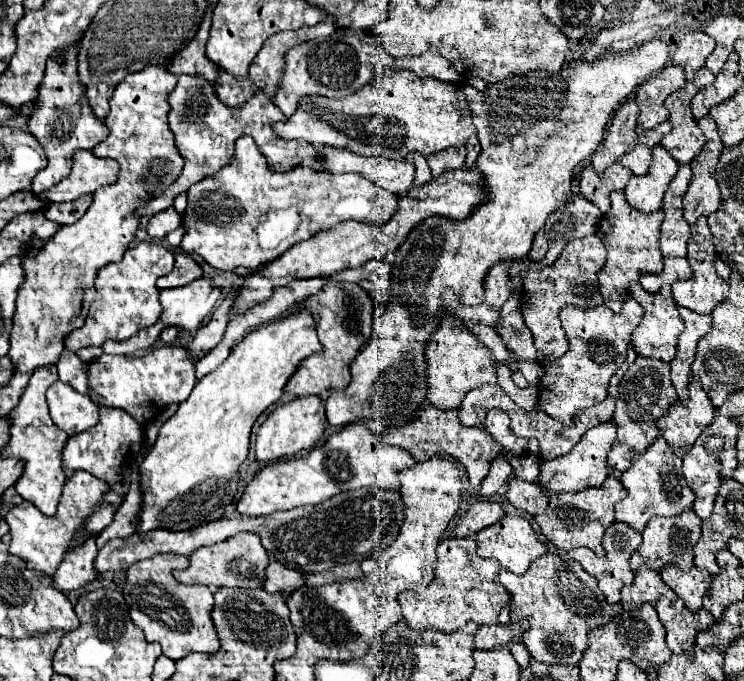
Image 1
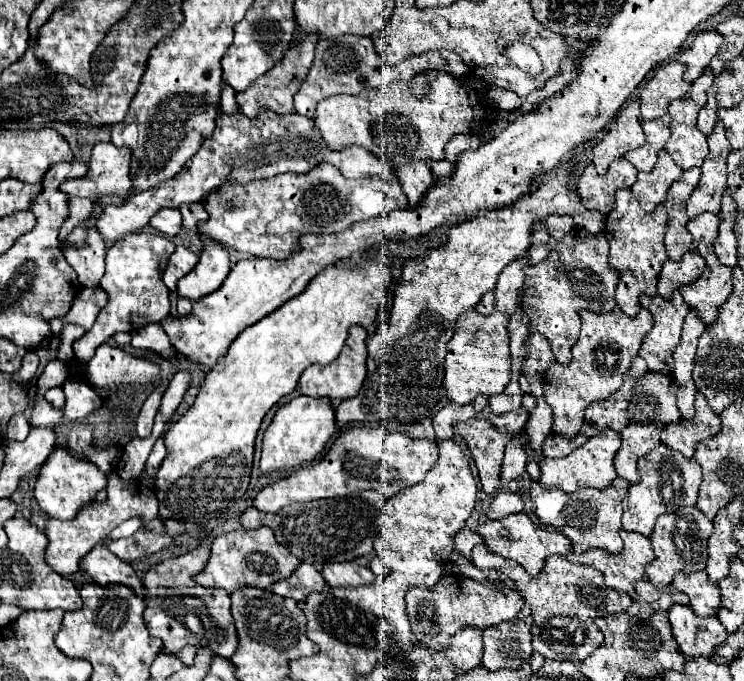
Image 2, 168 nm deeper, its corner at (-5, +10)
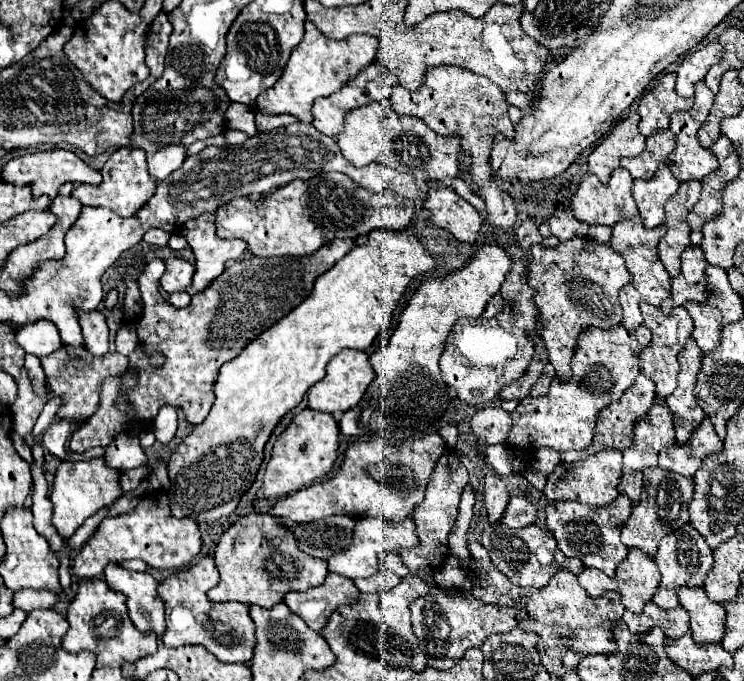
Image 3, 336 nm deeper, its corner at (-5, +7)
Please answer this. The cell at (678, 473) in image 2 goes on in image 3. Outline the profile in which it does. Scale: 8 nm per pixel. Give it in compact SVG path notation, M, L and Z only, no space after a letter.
M664 468L644 470L644 496L640 504L634 504L634 512L628 518L628 524L622 528L622 542L626 548L638 548L646 556L654 558L660 540L684 524L688 524L688 504L692 500L692 480Z

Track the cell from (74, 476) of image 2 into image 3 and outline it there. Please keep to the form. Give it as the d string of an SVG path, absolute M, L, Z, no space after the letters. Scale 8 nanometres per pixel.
M94 458L88 462L62 462L56 470L54 488L50 494L50 500L54 504L52 522L62 538L70 538L76 532L76 528L80 528L86 522L86 518L110 506L120 496L120 470L110 468L104 458Z

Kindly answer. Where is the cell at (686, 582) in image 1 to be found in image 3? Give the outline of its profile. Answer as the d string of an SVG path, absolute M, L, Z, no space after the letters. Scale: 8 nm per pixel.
M680 588L678 598L690 614L690 632L696 644L722 642L726 622L724 608L708 600L702 588Z

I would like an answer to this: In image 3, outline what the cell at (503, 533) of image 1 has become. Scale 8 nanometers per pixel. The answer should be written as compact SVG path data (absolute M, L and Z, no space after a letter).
M504 524L490 526L482 532L482 546L488 550L490 560L494 562L494 566L502 574L506 574L512 580L512 584L524 586L524 588L528 588L528 586L544 588L558 570L568 570L576 576L584 570L580 560L562 556L562 552L556 546L556 540L552 538L552 534L548 530L536 526L536 524L532 524L528 528L518 528L518 530L508 528Z

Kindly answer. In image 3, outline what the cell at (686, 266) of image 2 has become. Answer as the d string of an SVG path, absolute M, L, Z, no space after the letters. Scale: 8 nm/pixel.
M688 246L682 254L682 272L672 280L670 300L674 306L684 306L686 302L706 300L706 258L700 246Z

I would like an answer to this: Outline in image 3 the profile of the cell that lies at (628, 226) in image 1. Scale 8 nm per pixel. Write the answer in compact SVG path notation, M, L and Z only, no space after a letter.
M640 216L632 218L632 220L624 220L624 222L616 222L614 226L614 234L612 234L612 242L610 246L616 248L616 252L620 252L626 260L626 268L632 274L632 282L628 286L624 286L620 290L620 306L622 306L622 326L628 328L630 332L636 330L642 324L642 314L640 314L640 302L652 304L652 306L660 306L664 298L670 296L670 274L666 272L666 268L662 266L656 246L658 240L666 234L664 226L658 228L644 228Z

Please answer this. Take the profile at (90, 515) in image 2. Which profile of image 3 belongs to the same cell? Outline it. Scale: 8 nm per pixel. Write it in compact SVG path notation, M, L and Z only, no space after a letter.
M152 492L140 500L136 512L128 512L128 516L118 518L106 518L74 558L72 572L78 578L98 578L104 574L108 564L118 564L130 558L144 560L148 566L160 570L184 568L194 560L194 556L200 554L200 550L202 536L198 524L190 518L174 518L168 496L164 492Z

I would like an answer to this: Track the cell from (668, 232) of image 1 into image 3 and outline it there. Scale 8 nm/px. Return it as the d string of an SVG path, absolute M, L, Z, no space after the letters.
M692 180L680 184L676 196L666 202L666 236L658 244L658 256L670 276L680 274L680 256L690 244L690 228L686 222L688 212L700 198L700 182Z

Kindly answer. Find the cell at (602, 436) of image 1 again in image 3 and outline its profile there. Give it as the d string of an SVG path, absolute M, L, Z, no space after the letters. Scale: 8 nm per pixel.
M600 452L600 454L588 456L588 460L582 460L576 464L560 464L548 476L544 494L546 494L548 502L552 502L552 504L572 500L572 502L594 506L594 508L604 508L610 502L614 502L614 498L618 496L616 486L620 484L620 478L622 478L622 454L620 452Z

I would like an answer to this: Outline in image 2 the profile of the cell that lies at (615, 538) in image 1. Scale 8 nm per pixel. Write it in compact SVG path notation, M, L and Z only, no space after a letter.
M620 529L620 537L624 541L624 551L618 555L606 551L584 551L580 555L568 553L566 557L572 563L582 563L598 569L604 575L608 587L618 593L628 593L632 599L636 599L634 581L644 577L644 565L654 557L652 545L648 537L634 531Z

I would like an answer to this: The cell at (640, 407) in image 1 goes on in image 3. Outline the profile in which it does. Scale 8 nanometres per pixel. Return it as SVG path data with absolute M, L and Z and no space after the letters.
M656 398L654 406L650 408L648 416L636 424L634 432L634 444L632 448L624 450L624 474L618 484L618 492L626 494L634 504L640 502L640 492L642 492L642 482L644 482L644 468L658 466L658 454L662 448L676 444L674 440L674 428L672 428L672 416L668 416L668 410L664 408L664 398Z

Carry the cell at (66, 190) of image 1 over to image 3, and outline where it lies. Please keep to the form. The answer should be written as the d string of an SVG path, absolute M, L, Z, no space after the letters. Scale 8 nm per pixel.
M122 148L116 150L110 160L102 168L102 184L92 188L90 184L78 184L72 190L72 196L80 200L84 206L104 206L120 216L134 216L156 192L158 180L148 174L146 168L146 152L140 148Z

